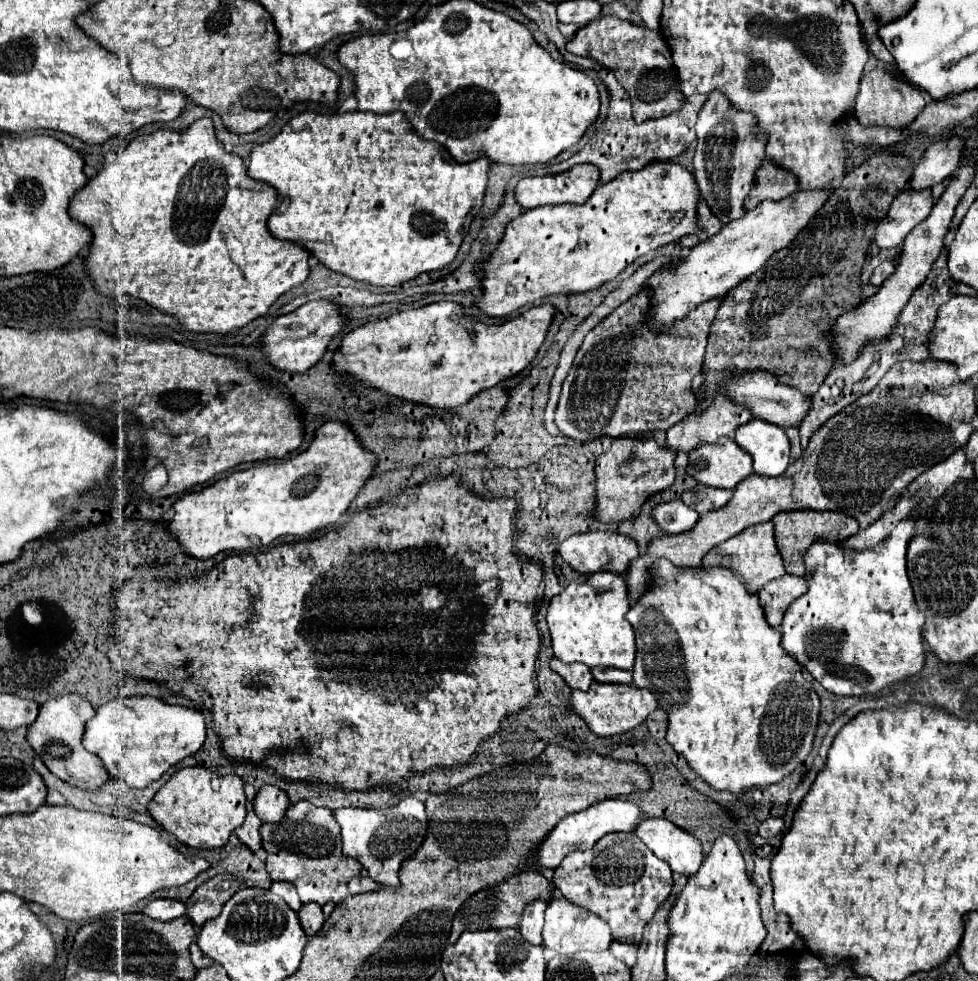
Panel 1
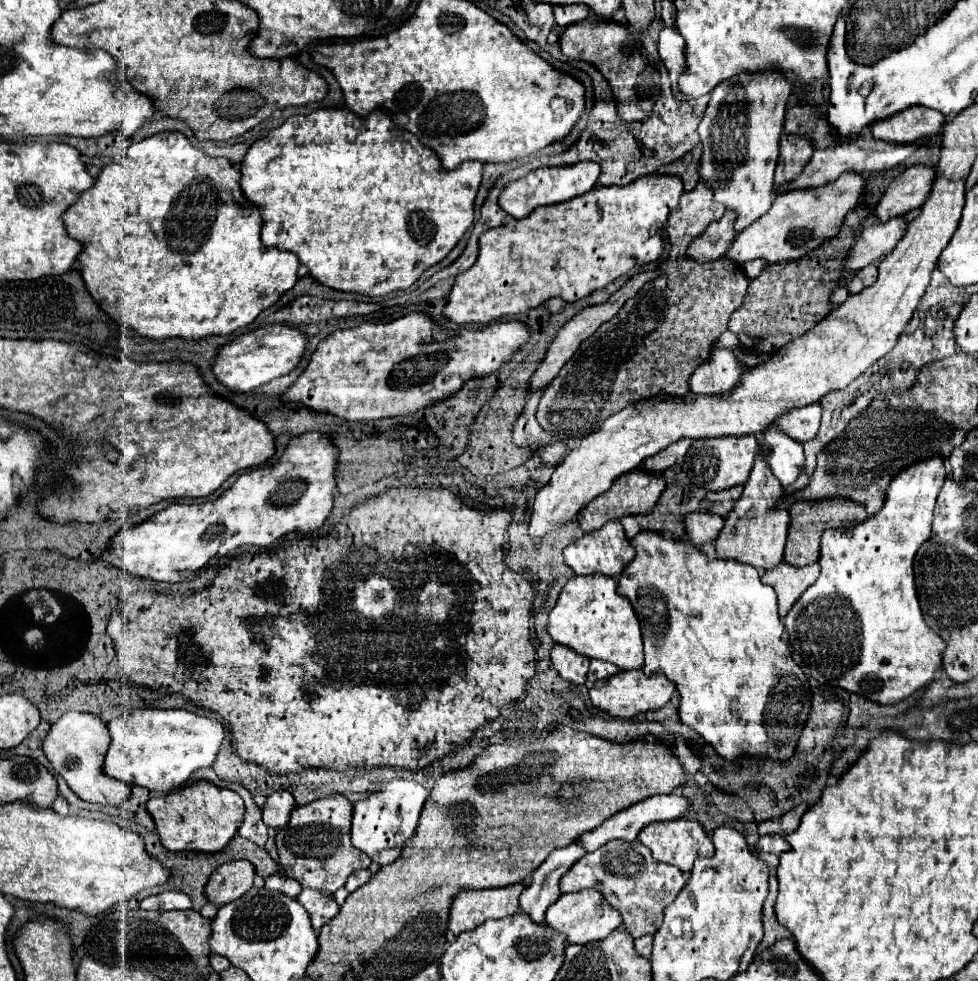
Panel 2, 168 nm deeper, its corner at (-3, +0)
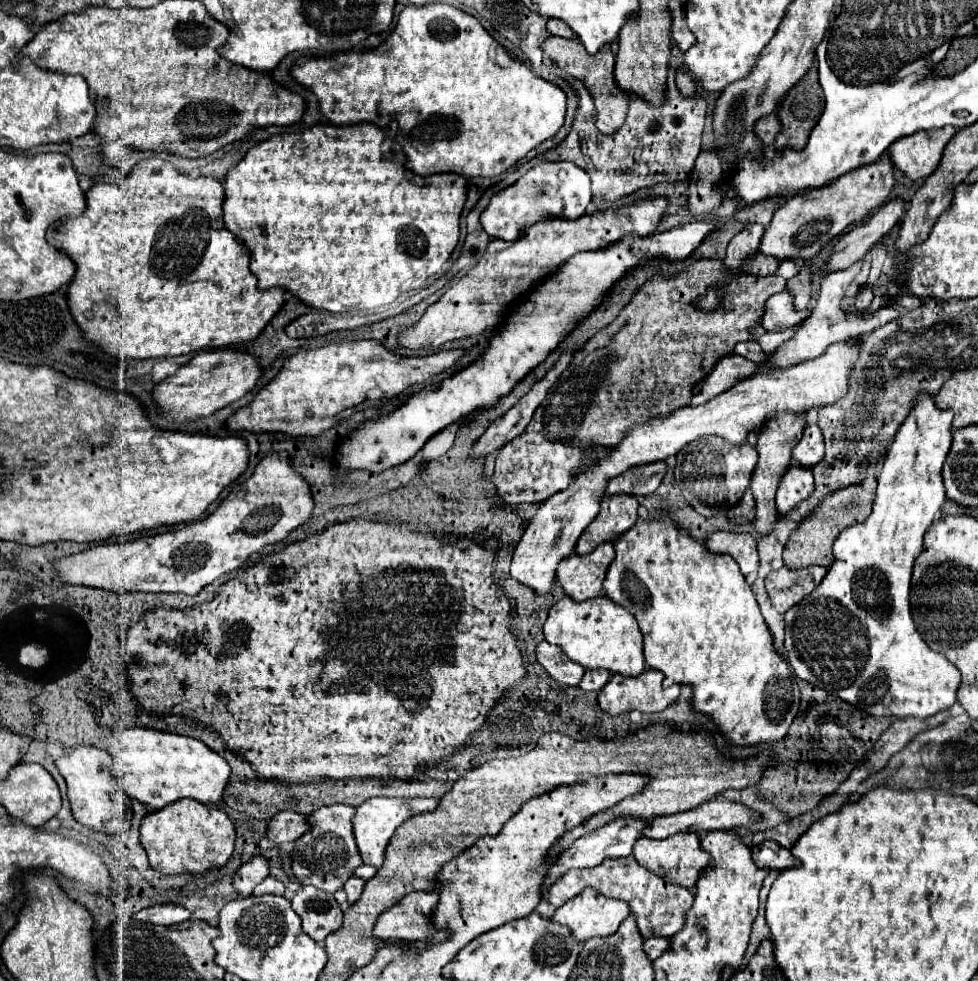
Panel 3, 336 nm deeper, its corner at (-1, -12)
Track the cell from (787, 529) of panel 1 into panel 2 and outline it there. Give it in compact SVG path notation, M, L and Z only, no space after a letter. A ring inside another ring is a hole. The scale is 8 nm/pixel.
M825 500L819 504L809 504L809 502L795 502L791 508L791 524L789 524L789 534L787 534L787 544L785 544L785 562L791 566L807 566L817 562L819 558L819 538L825 528L831 528L829 524L839 522L841 526L853 526L859 524L867 518L867 512L863 506L853 504L849 500Z

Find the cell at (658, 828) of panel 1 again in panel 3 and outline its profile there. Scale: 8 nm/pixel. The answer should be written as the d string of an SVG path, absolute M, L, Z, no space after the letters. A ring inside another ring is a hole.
M679 834L665 840L651 840L651 838L639 838L633 848L633 856L643 864L647 870L655 872L657 876L665 878L671 884L679 884L683 888L693 888L699 880L699 874L709 864L709 854L701 850L699 836L697 834Z

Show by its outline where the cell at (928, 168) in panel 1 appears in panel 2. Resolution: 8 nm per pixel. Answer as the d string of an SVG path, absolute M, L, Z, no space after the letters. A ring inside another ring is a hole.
M923 164L909 166L883 192L883 196L875 208L875 216L881 222L885 222L895 216L907 214L913 208L919 208L929 198L935 178L937 178L935 168L927 168Z

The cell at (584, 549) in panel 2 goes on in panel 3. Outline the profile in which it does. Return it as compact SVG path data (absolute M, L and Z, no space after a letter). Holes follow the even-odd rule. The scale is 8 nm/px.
M611 542L599 544L591 554L579 556L571 554L557 568L557 582L563 592L577 602L595 598L603 594L603 580L607 568L615 556L615 548Z

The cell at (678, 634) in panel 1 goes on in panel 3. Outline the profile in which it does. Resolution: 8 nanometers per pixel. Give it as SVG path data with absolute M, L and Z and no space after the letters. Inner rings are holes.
M637 518L633 528L615 538L613 546L615 560L609 566L603 590L639 622L645 638L647 666L665 674L663 688L691 684L695 712L709 716L731 744L749 746L783 740L799 712L797 678L773 648L773 636L763 620L755 594L735 560L727 554L709 552L705 544L695 540L671 518Z

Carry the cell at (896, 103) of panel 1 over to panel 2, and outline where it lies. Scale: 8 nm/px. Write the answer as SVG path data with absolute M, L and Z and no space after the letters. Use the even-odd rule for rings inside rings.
M913 106L905 112L897 112L897 116L889 116L889 120L877 120L877 124L871 128L871 134L887 142L917 142L937 134L943 124L945 116L941 112Z

